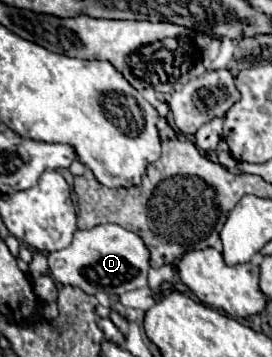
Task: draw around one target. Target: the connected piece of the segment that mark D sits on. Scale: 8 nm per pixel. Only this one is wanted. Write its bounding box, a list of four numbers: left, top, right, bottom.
[47,223,149,295]

